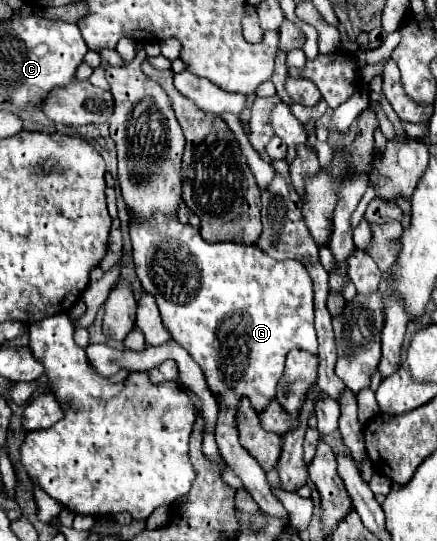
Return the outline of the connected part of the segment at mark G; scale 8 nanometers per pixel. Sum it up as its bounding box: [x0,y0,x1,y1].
[130,215,318,521]

